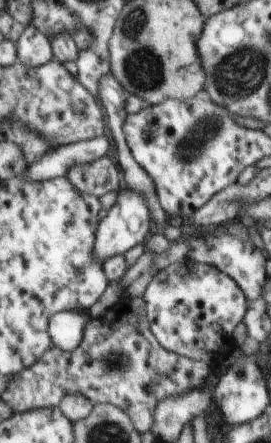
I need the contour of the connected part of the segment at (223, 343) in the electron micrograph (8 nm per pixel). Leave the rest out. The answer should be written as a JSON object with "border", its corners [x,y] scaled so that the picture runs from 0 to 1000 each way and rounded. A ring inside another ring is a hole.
{"border":[[[701,585],[624,598],[561,628],[528,673],[550,738],[624,795],[801,826],[867,792],[856,747],[908,711],[911,675],[878,641],[797,603]]]}

